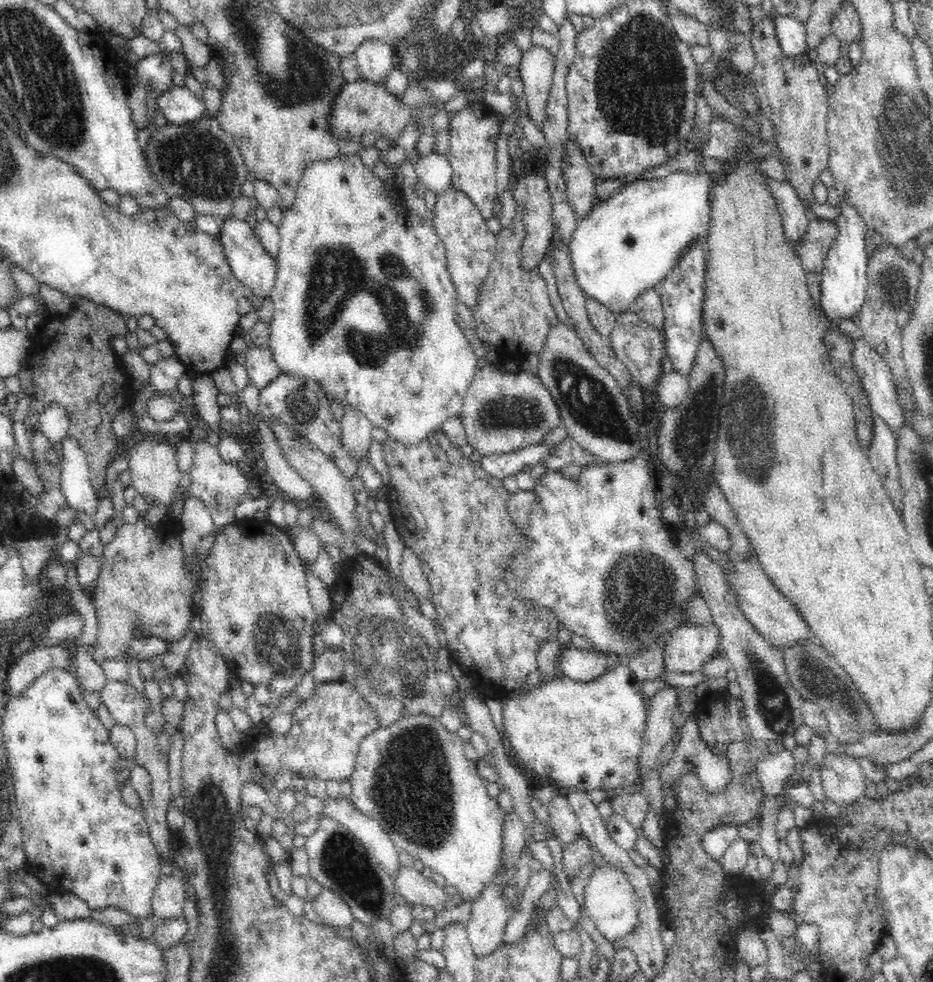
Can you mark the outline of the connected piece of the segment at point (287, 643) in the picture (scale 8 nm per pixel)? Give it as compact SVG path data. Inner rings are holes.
M254 518L245 521L236 521L227 525L220 534L216 536L214 546L210 548L208 556L201 564L201 576L203 576L202 600L196 614L202 620L201 629L203 636L215 644L215 648L229 663L230 671L235 677L242 681L254 684L254 686L264 685L270 690L273 697L285 697L294 690L295 686L304 679L308 672L314 670L315 661L312 659L312 624L314 624L314 608L312 598L308 593L306 585L307 564L299 557L292 540L286 532L277 528L271 523L260 522Z

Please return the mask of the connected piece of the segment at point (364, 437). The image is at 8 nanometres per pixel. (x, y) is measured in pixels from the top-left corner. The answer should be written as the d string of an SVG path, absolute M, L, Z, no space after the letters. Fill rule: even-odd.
M349 405L344 412L344 418L341 422L344 447L348 449L350 455L364 459L368 453L370 442L373 440L374 427L368 421L368 417L362 415L358 409Z

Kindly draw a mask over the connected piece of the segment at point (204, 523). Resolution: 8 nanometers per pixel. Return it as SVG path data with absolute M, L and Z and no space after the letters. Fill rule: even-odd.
M188 496L182 514L182 547L185 556L192 556L200 541L213 532L214 523L204 501L197 496Z

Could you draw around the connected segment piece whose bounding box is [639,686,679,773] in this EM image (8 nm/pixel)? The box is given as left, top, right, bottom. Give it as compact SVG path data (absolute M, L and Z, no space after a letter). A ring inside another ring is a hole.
M666 686L649 698L646 730L643 732L643 747L639 756L639 766L643 772L654 768L658 754L674 735L673 714L679 705L677 692L675 687Z

